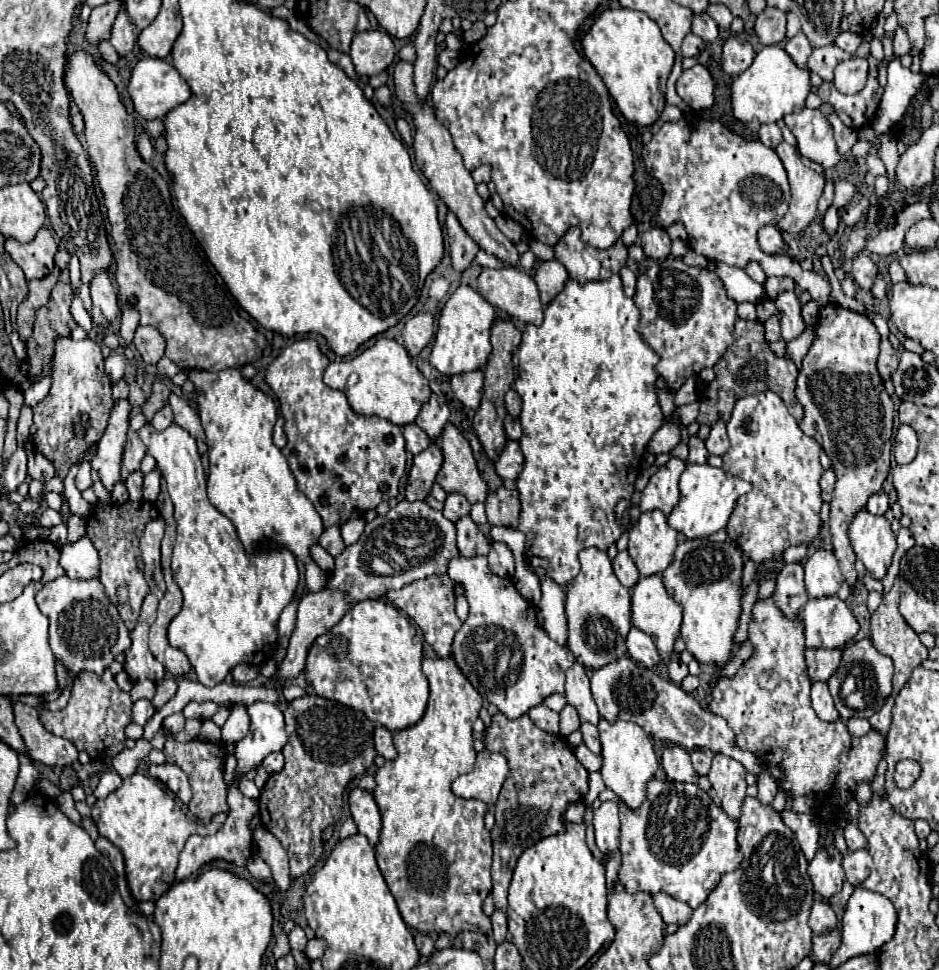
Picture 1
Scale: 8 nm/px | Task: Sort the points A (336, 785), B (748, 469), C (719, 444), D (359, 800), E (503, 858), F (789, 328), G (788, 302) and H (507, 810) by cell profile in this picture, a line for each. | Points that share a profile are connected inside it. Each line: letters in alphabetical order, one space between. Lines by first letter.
A
B
C
D
E H
F G

